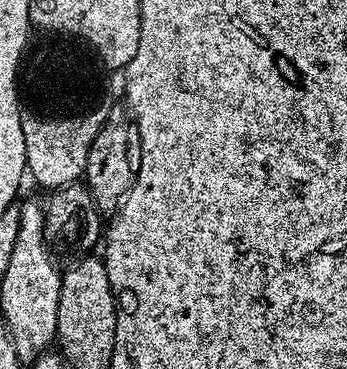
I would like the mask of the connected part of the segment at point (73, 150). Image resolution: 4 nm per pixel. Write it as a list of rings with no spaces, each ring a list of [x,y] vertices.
[[[96,112],[96,116],[88,116],[88,120],[76,120],[76,124],[40,124],[40,120],[22,120],[26,138],[27,175],[33,176],[44,190],[77,183],[83,177],[90,146],[102,125],[104,120],[100,112]]]

